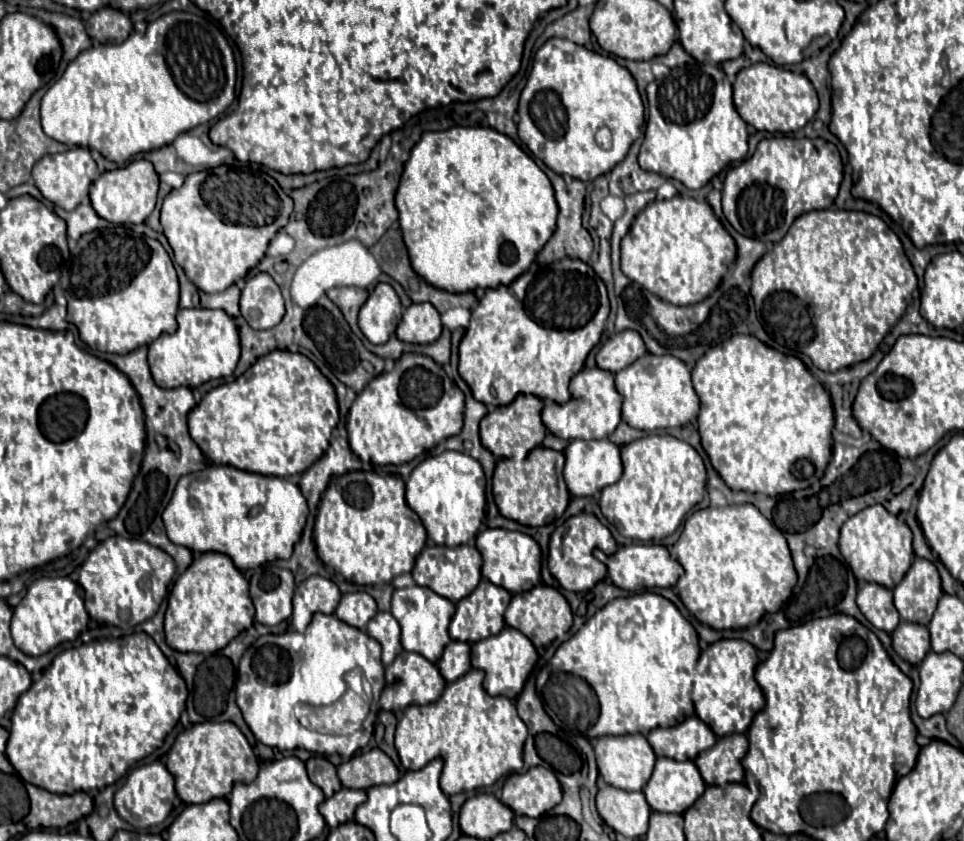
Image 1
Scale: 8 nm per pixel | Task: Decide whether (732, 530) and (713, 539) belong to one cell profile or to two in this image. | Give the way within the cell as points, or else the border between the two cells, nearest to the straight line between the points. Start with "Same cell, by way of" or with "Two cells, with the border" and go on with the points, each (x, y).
Same cell, by way of (714, 538)

